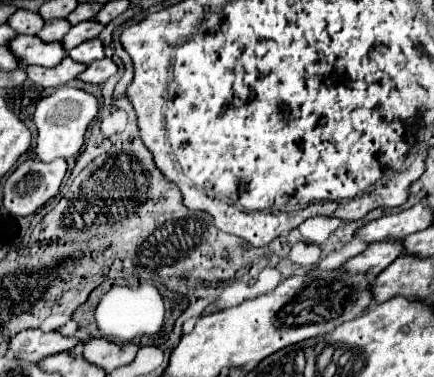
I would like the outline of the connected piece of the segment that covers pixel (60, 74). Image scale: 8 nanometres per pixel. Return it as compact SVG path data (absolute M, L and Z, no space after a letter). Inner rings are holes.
M67 56L67 60L63 60L63 64L57 64L53 68L43 68L43 66L27 66L27 76L43 86L43 88L57 88L57 86L63 86L67 84L69 80L77 78L81 72L85 72L85 64L81 62L75 62Z

